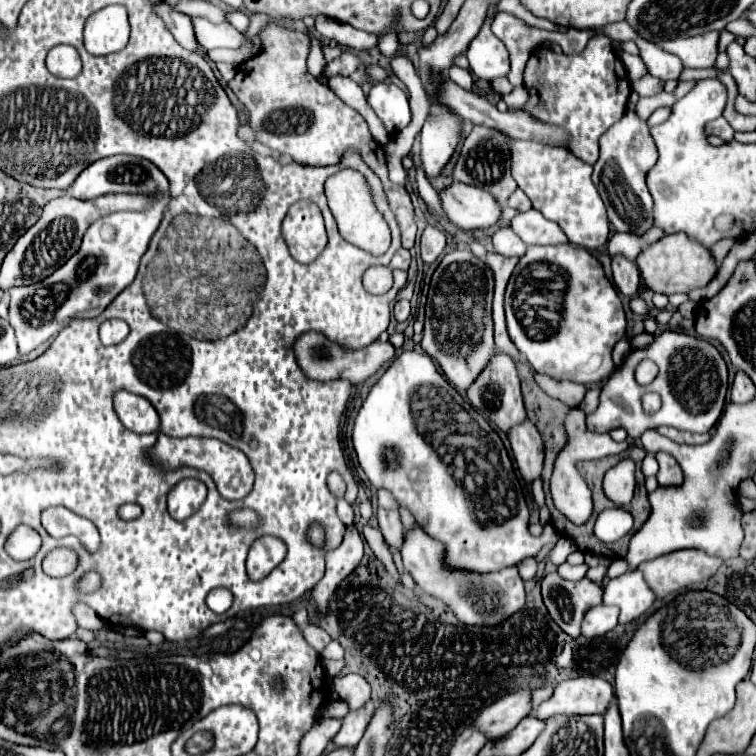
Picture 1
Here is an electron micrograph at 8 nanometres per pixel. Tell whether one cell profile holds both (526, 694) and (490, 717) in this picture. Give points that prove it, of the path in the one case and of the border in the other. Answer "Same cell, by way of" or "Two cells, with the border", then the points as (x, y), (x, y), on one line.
Same cell, by way of (508, 704)

